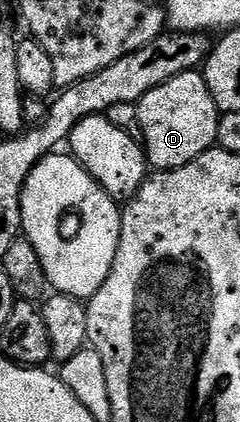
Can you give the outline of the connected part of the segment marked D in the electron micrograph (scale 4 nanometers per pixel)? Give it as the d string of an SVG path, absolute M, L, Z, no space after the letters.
M199 69L182 72L166 84L146 92L138 103L140 138L149 167L157 171L173 170L190 164L198 156L216 146L221 111Z

